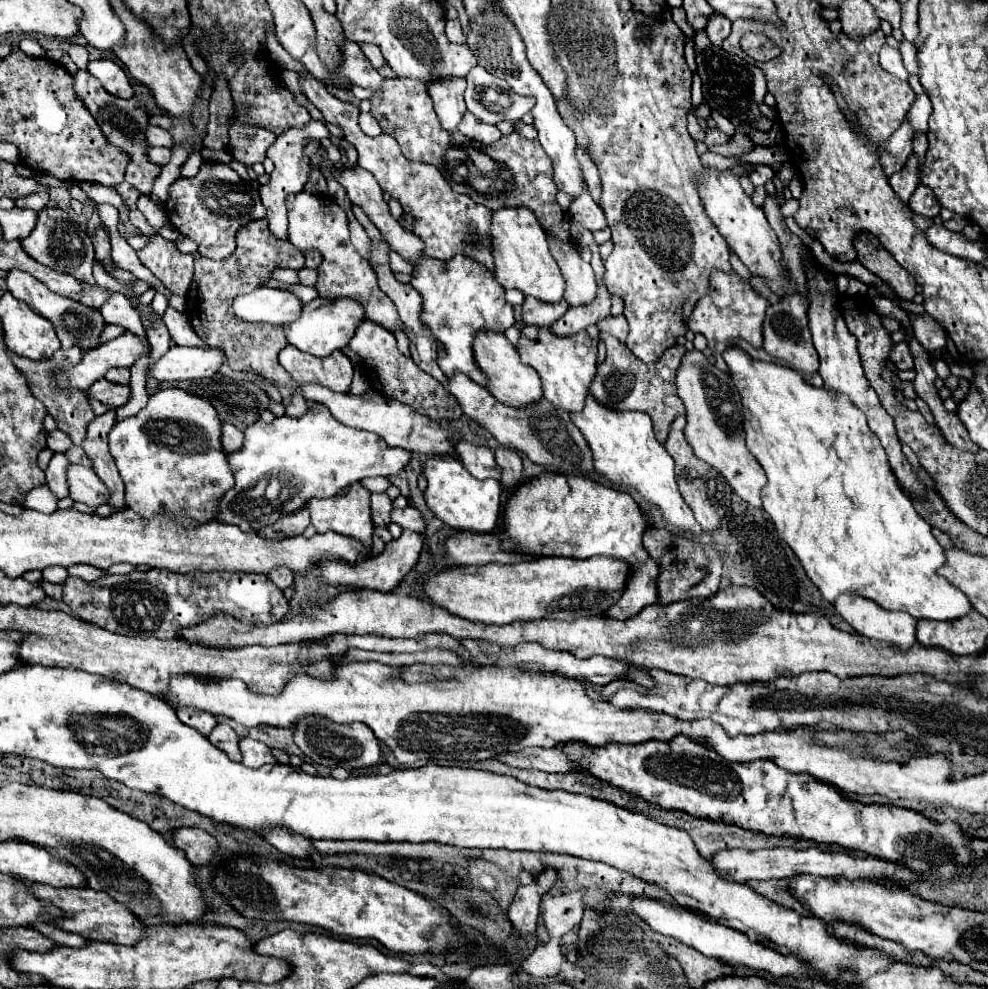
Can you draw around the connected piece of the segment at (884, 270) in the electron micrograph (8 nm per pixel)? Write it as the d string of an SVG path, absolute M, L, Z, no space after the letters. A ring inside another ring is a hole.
M860 231L854 237L854 249L858 253L856 259L868 271L872 271L888 287L892 287L900 299L912 301L912 297L916 295L914 293L914 287L916 287L914 277L904 267L898 265L898 261L882 247L882 243L872 233Z

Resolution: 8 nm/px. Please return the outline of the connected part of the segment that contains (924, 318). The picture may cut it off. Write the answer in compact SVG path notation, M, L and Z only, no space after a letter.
M910 313L910 325L914 329L916 339L930 353L934 353L934 351L938 351L938 349L942 349L946 345L946 333L944 333L944 329L928 313L922 313L922 315Z

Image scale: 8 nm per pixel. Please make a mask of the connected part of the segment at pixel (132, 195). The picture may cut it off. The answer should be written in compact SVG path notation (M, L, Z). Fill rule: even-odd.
M120 183L116 189L114 189L120 197L122 197L122 201L128 205L128 209L136 209L136 201L138 201L138 197L140 197L140 191L138 189L134 189L130 183Z

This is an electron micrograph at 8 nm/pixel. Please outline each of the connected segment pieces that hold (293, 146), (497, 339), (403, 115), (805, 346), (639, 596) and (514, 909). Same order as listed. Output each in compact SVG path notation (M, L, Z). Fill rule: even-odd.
M308 121L304 127L292 127L288 131L284 131L266 151L266 157L270 161L274 161L274 171L270 173L270 179L266 185L260 185L258 187L258 193L260 193L260 199L268 211L268 221L270 221L270 231L280 237L280 239L286 239L288 237L288 209L286 209L286 193L296 193L296 191L302 191L306 181L308 181L308 175L312 171L312 165L310 165L310 159L306 157L304 153L304 147L308 141L312 139L324 139L324 137L330 137L326 125L322 121Z
M478 331L476 339L472 343L474 349L474 361L476 365L482 369L482 373L486 375L486 389L504 405L512 405L512 407L522 407L528 405L532 401L538 401L542 397L542 387L540 387L540 377L536 375L536 371L528 365L524 365L518 357L518 353L514 351L512 343L504 337L504 333L496 333L496 331Z
M384 79L382 89L372 95L372 115L378 119L382 133L392 135L410 161L432 163L440 167L452 191L468 195L472 201L488 207L490 211L502 207L528 207L534 211L542 227L560 241L568 241L570 217L556 203L558 187L552 179L552 163L538 141L528 141L520 133L500 137L496 143L484 147L470 141L460 131L444 131L434 113L432 99L424 83L418 79ZM472 153L484 153L486 161L474 161Z
M794 295L794 297L784 297L778 303L770 305L766 311L766 319L764 319L764 349L780 359L786 361L790 367L802 371L802 373L816 373L818 371L818 355L816 349L812 345L812 337L808 331L808 301L804 295Z
M542 473L530 481L524 481L514 495L508 499L504 507L504 521L506 527L502 531L502 547L506 551L522 551L530 555L558 555L558 557L574 557L574 559L588 559L594 555L608 555L622 559L630 565L632 575L626 583L626 589L620 601L608 611L606 615L612 619L628 619L638 615L644 607L658 603L658 585L656 579L660 575L660 567L652 561L648 551L642 545L642 535L648 527L648 517L642 513L638 503L624 491L604 487L584 477L566 477L560 473Z
M544 867L544 875L540 875L540 879L534 879L526 887L524 885L518 887L514 901L508 909L508 917L522 937L532 935L536 931L536 923L540 915L540 901L554 887L554 883L556 883L556 869Z

